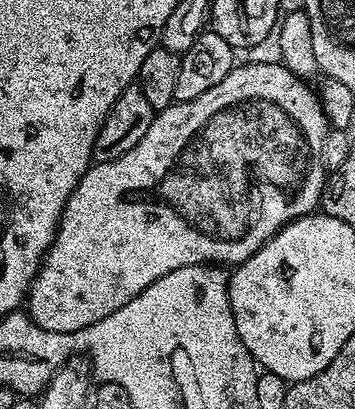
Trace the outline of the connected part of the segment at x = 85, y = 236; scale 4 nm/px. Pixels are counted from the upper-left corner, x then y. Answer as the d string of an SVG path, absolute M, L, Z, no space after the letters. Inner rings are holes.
M238 63L227 74L227 78L223 78L223 82L219 82L219 86L211 86L211 90L199 94L199 98L178 100L170 104L168 108L160 109L154 115L147 134L143 134L142 140L133 149L127 150L127 154L123 154L123 158L115 158L111 162L102 164L94 163L86 170L81 181L75 186L75 190L67 198L61 222L57 226L57 237L53 239L53 245L46 252L45 259L41 261L41 269L38 270L36 278L29 286L28 316L43 330L78 332L115 314L115 310L119 310L119 306L127 306L127 302L131 302L131 298L135 298L140 292L147 290L147 286L151 286L151 282L163 278L163 274L171 274L171 270L179 270L183 266L192 264L213 266L242 264L247 258L251 258L251 254L258 252L286 224L316 213L327 183L327 169L323 163L323 153L325 139L331 125L319 103L318 93L313 93L305 84L308 83L285 68L282 63ZM253 164L277 164L277 188L265 180L260 180L253 173Z

